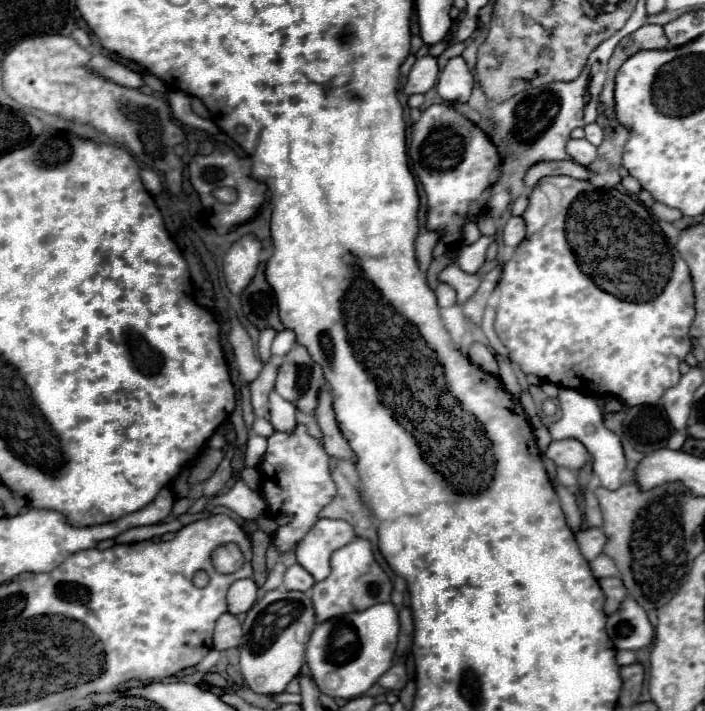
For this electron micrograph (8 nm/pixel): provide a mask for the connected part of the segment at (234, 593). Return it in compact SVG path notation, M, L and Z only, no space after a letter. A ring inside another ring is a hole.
M247 578L247 580L237 580L231 584L227 592L227 604L231 614L245 614L257 598L257 584Z

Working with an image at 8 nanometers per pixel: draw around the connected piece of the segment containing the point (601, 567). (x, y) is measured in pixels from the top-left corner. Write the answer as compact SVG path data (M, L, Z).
M599 554L593 562L591 562L591 570L595 574L595 578L607 578L607 576L619 576L613 560L605 554Z

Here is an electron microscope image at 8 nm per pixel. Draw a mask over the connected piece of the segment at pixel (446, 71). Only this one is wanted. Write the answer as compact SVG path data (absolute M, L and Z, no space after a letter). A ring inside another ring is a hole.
M461 56L451 58L439 74L439 82L437 82L439 96L447 102L463 104L469 100L471 90L473 90L473 76L471 76L465 60Z

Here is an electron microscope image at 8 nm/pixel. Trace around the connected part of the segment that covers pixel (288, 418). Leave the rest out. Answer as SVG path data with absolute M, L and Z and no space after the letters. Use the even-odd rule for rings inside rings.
M271 392L269 396L269 412L271 412L271 424L277 432L293 432L293 428L297 428L293 404L283 400L275 392Z

